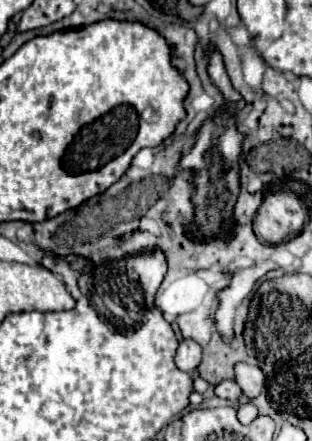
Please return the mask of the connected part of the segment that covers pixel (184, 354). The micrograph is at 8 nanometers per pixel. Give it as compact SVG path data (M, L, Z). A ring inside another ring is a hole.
M182 340L176 350L174 362L182 372L192 372L202 362L202 348L194 340Z

